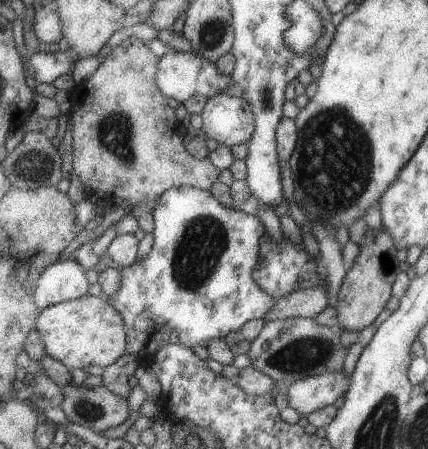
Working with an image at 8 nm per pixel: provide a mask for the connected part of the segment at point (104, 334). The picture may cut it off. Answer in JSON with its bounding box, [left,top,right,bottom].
[36,294,127,372]

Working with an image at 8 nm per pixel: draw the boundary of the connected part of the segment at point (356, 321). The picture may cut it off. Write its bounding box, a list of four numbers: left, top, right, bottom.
[335,226,401,332]

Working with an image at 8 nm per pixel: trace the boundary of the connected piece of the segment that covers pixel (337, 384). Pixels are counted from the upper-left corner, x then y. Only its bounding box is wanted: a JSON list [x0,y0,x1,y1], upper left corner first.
[286,370,350,416]

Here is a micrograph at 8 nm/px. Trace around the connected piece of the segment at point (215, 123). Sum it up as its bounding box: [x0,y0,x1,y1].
[201,93,255,145]

